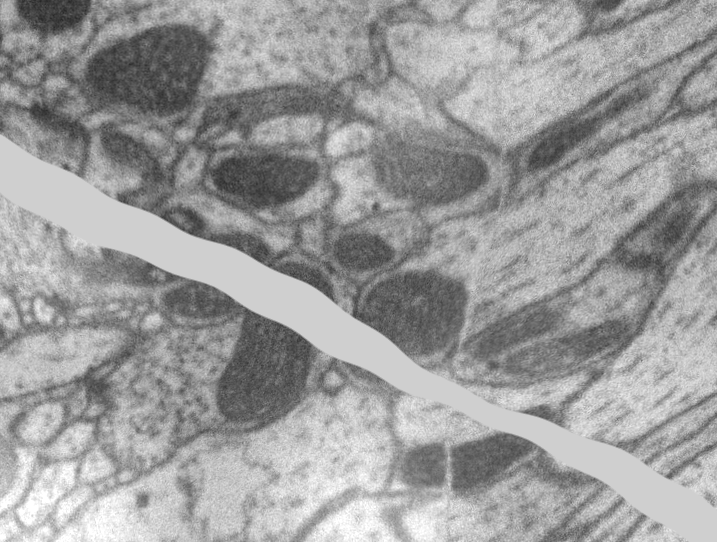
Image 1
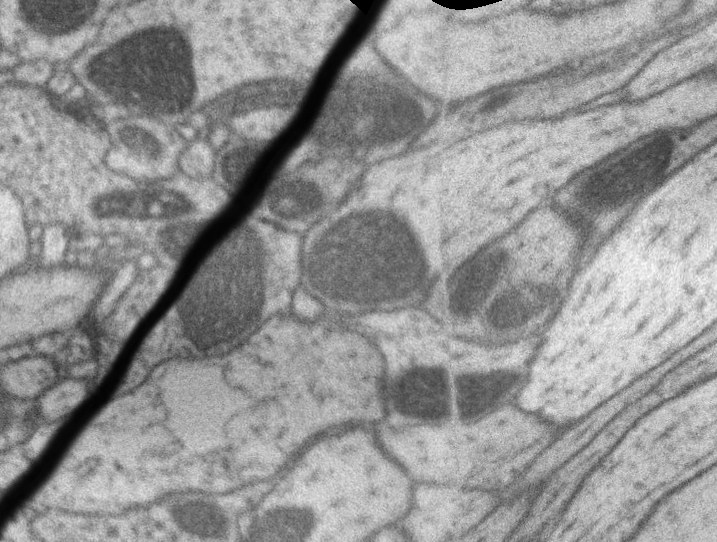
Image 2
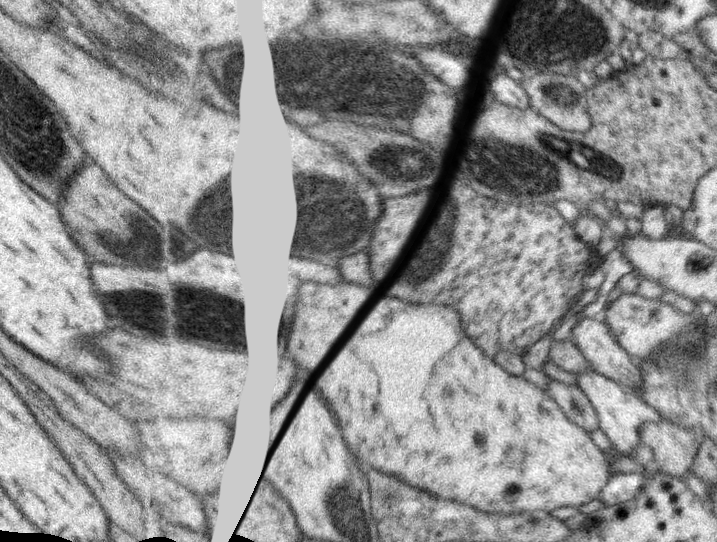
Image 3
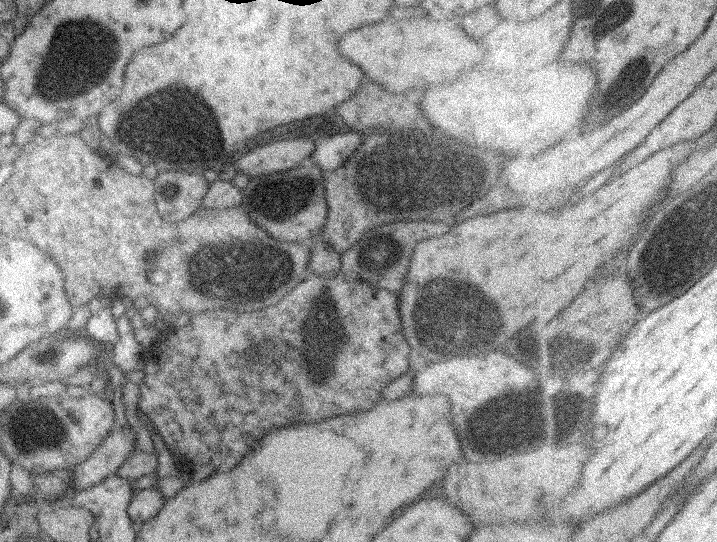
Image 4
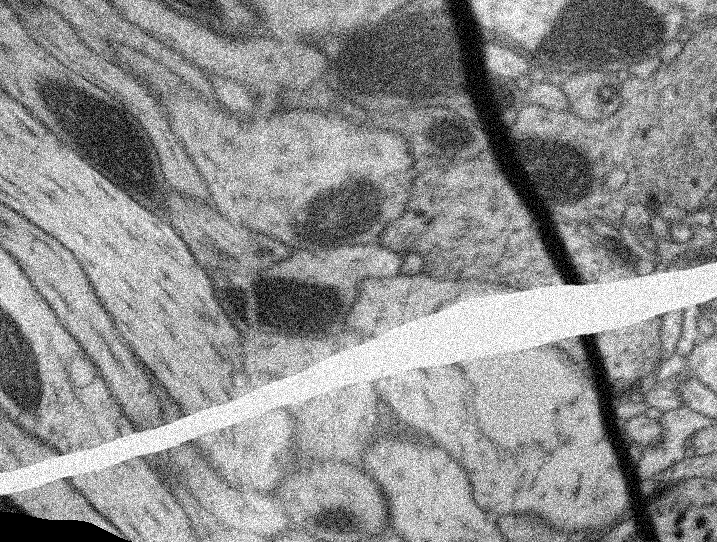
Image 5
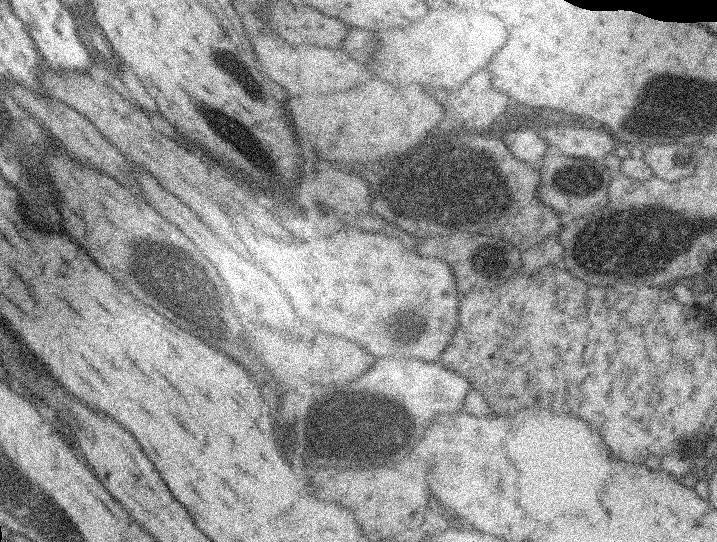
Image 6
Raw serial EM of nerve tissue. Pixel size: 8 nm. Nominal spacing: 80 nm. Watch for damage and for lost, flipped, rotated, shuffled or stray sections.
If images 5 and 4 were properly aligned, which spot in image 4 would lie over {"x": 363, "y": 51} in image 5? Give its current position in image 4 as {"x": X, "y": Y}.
{"x": 450, "y": 168}

